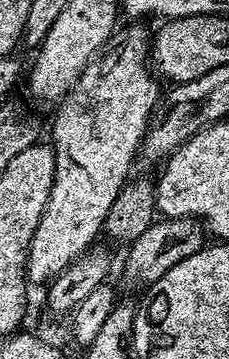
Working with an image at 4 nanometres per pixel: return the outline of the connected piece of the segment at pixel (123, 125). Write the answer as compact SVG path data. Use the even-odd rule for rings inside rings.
M131 22L128 28L120 27L99 51L99 55L89 62L89 66L85 66L74 88L54 109L55 125L51 128L50 139L55 149L55 181L49 194L49 202L45 202L45 214L41 214L37 230L33 230L27 255L27 279L32 285L43 286L54 280L82 252L98 241L95 239L104 231L110 206L132 175L131 166L135 162L135 156L137 160L140 155L143 138L151 127L161 100L160 81L149 65L152 37L139 24L142 23Z

